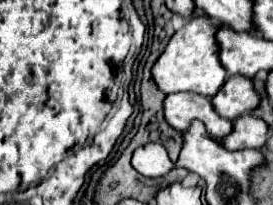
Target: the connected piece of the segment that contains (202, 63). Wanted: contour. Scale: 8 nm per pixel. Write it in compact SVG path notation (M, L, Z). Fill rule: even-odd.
M191 18L181 30L177 30L163 54L157 58L157 62L151 68L153 80L157 88L163 94L173 94L173 92L193 92L193 94L203 94L203 96L215 96L217 90L225 82L225 68L219 62L219 48L213 38L213 32L217 30L217 24L213 20L205 18Z

